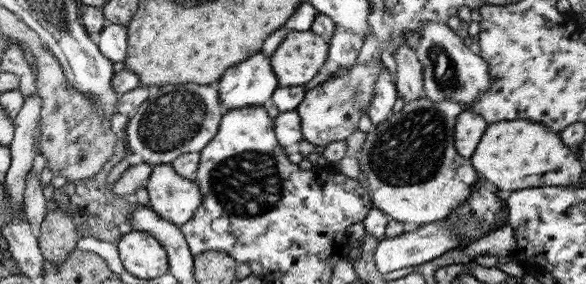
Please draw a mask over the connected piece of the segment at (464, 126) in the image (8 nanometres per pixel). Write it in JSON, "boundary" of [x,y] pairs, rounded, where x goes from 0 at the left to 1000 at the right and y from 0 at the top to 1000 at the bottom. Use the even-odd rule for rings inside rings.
{"boundary":[[[790,391],[788,405],[782,408],[776,444],[778,532],[794,563],[800,567],[809,546],[834,433],[807,391]]]}

